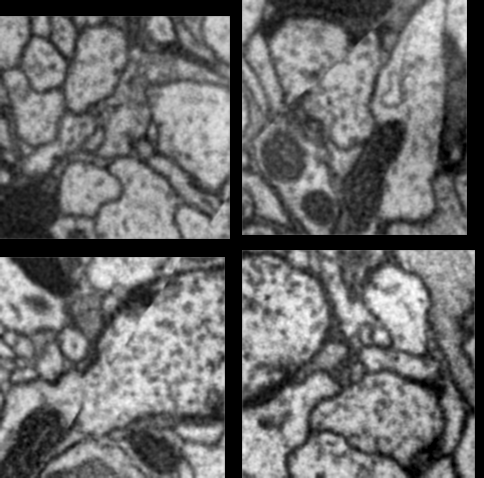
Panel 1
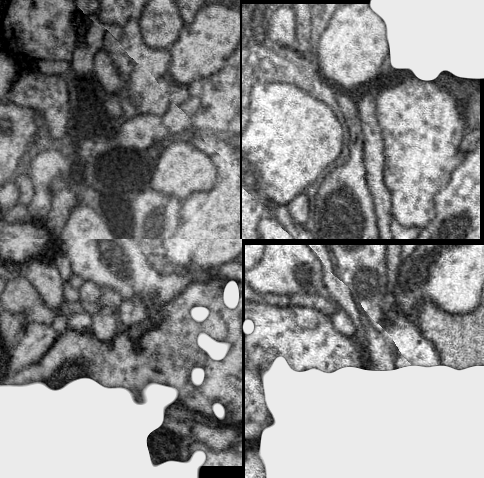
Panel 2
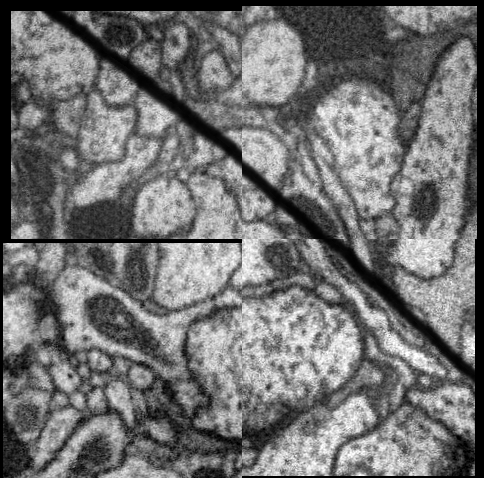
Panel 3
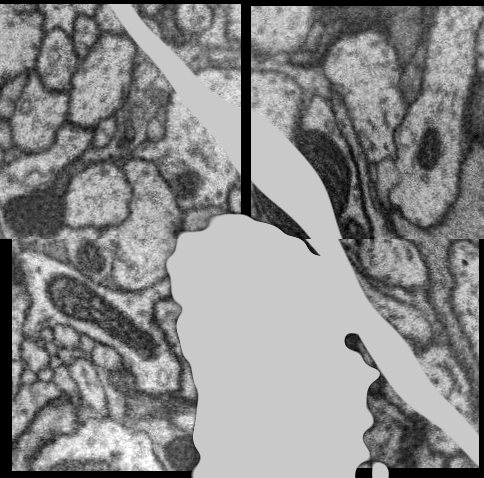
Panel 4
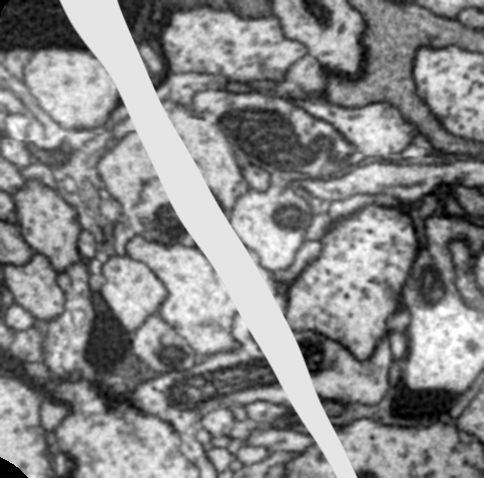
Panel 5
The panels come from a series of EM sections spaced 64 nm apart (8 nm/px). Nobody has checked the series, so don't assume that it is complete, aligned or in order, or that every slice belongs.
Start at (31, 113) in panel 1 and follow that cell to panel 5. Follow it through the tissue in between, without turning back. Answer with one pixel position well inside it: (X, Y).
(35, 287)

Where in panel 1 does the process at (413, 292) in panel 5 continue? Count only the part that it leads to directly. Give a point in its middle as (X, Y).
(266, 433)

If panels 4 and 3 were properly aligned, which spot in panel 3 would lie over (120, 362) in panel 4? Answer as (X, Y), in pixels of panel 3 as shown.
(157, 389)

